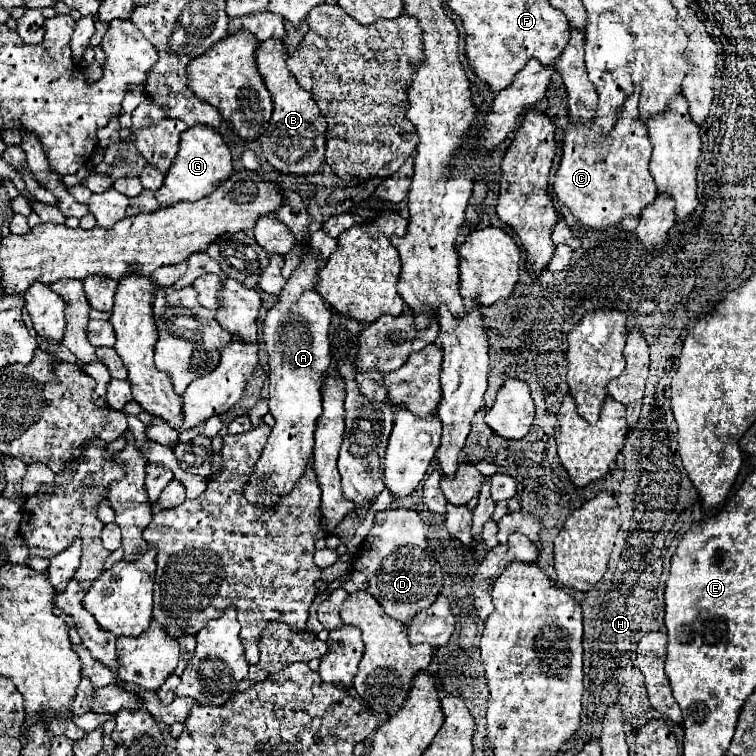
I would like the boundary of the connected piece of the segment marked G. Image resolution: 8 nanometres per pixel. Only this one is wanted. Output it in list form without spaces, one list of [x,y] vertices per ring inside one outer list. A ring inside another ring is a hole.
[[[203,125],[189,127],[181,135],[179,153],[165,173],[165,183],[159,191],[155,191],[155,199],[161,203],[161,207],[169,207],[179,201],[199,201],[207,197],[233,173],[231,159],[231,151],[219,133],[213,133],[213,129],[205,129]]]

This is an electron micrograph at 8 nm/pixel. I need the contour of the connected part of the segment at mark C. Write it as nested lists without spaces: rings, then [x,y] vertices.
[[[639,89],[625,99],[617,123],[609,133],[603,133],[595,121],[591,121],[591,125],[575,125],[571,121],[565,129],[563,157],[555,175],[555,193],[561,203],[591,229],[605,229],[627,215],[639,215],[641,209],[657,197],[657,187],[649,173],[651,143],[637,103]]]

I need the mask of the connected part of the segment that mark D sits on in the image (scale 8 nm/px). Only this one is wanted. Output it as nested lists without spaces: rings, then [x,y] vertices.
[[[387,509],[375,515],[375,525],[353,559],[351,579],[343,583],[347,593],[367,591],[373,595],[389,617],[395,617],[405,625],[411,623],[419,611],[435,603],[441,595],[441,587],[443,573],[441,565],[435,561],[427,525],[413,509]]]

